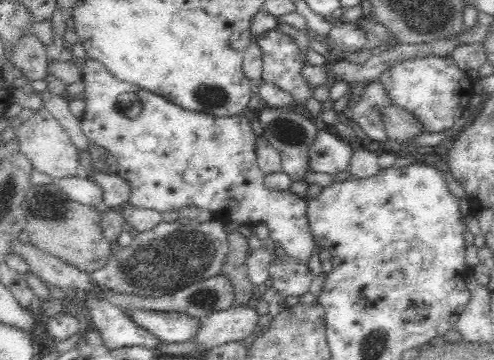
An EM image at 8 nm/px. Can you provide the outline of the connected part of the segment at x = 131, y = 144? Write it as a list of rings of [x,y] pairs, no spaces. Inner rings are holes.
[[[84,59],[82,65],[82,77],[84,84],[84,98],[82,101],[85,102],[85,107],[83,114],[80,119],[80,128],[81,131],[87,136],[87,139],[106,149],[118,163],[117,173],[122,176],[128,183],[130,183],[130,198],[128,198],[128,206],[138,207],[142,209],[152,209],[157,212],[168,212],[172,210],[180,210],[184,207],[198,207],[202,210],[210,211],[214,218],[217,218],[222,223],[232,222],[233,219],[240,220],[242,223],[248,225],[249,223],[259,224],[264,223],[268,227],[269,237],[273,240],[280,242],[281,246],[285,250],[287,257],[292,257],[298,262],[308,265],[310,259],[312,258],[312,253],[318,251],[318,246],[314,242],[313,234],[311,233],[309,227],[309,218],[307,217],[307,201],[305,198],[298,197],[297,195],[291,194],[288,190],[282,192],[274,192],[269,190],[264,185],[264,176],[265,174],[259,168],[257,163],[257,152],[256,152],[256,135],[252,130],[251,122],[248,121],[248,118],[244,114],[229,116],[229,117],[218,117],[212,116],[204,112],[194,112],[184,110],[182,107],[179,107],[177,104],[171,103],[167,98],[163,96],[158,96],[153,92],[144,90],[136,85],[128,84],[123,80],[118,80],[101,62],[92,59]]]

